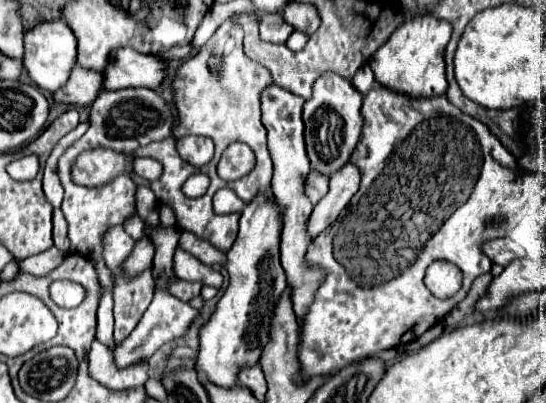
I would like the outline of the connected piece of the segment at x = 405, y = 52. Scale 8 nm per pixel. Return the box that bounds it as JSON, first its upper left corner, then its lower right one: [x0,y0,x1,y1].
[369,16,451,98]

